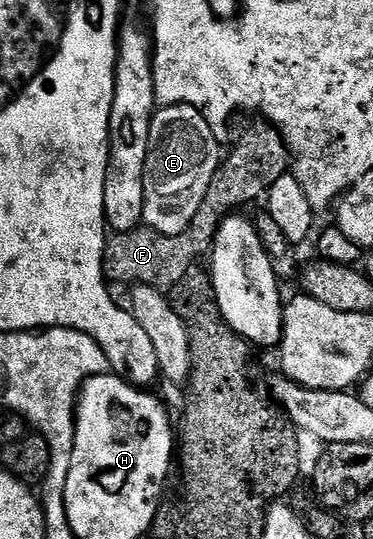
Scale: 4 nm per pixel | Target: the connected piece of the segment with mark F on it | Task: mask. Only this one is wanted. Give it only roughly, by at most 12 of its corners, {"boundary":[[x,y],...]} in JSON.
{"boundary":[[257,120],[224,155],[179,236],[108,239],[114,283],[171,288],[240,206],[290,173],[278,127]]}

